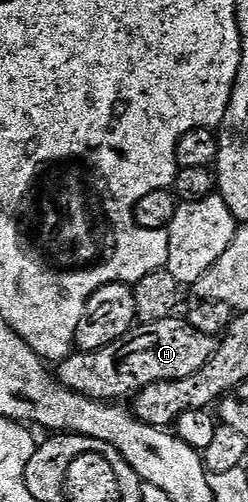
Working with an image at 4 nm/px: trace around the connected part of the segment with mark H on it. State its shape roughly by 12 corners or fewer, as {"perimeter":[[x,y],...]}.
{"perimeter":[[189,318],[142,323],[99,351],[71,353],[58,382],[122,401],[192,377],[215,336]]}

